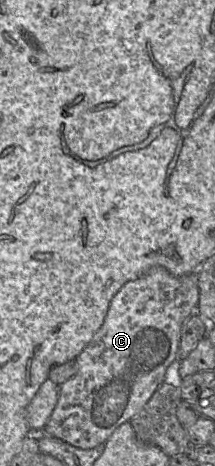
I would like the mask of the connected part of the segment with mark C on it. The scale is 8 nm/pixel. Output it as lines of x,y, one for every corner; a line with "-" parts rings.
154,266
139,278
125,283
112,298
101,327
82,352
76,357
76,373
68,381
59,386
58,402
43,429
43,433
81,449
92,449
105,443
116,428
125,422
129,422
142,410
153,393
164,382
167,368
175,361
178,361
177,352
179,349
182,326
191,315
196,314
198,302
198,272
184,276
175,276
164,267

